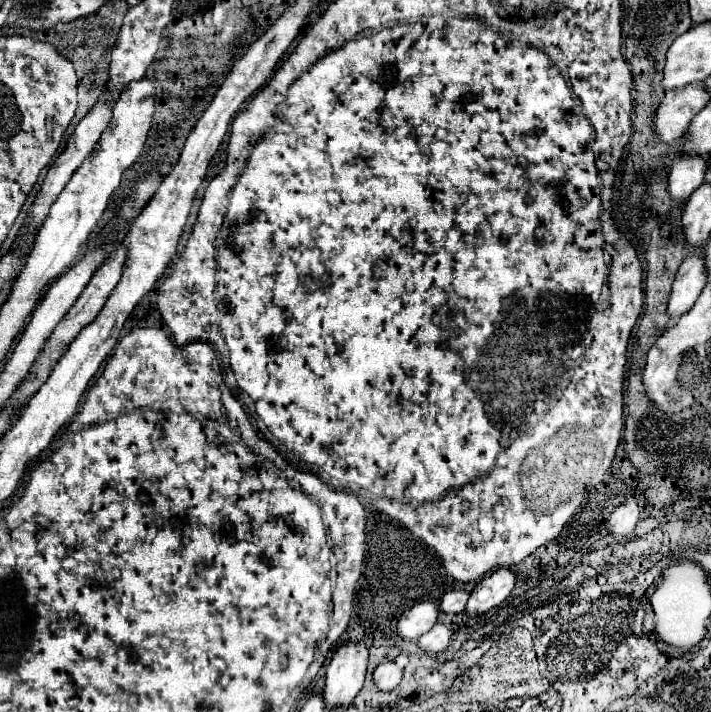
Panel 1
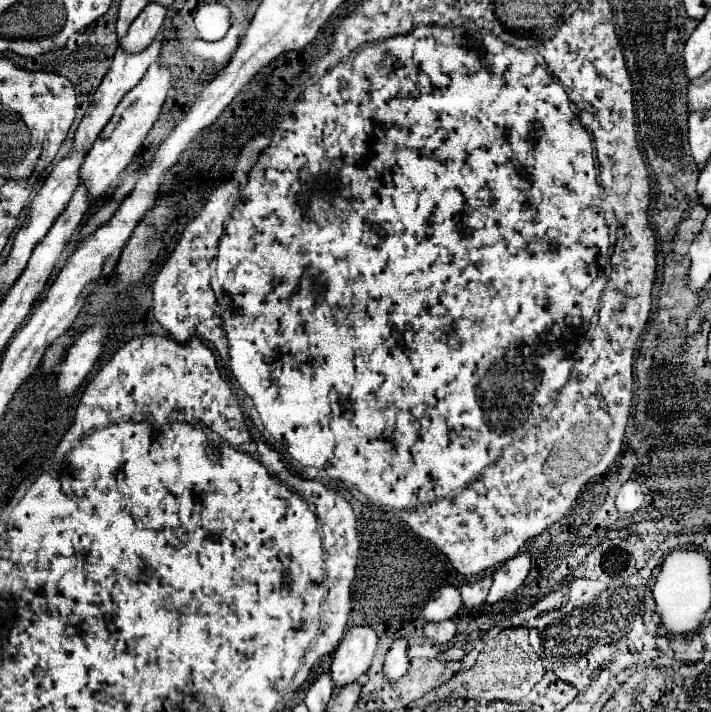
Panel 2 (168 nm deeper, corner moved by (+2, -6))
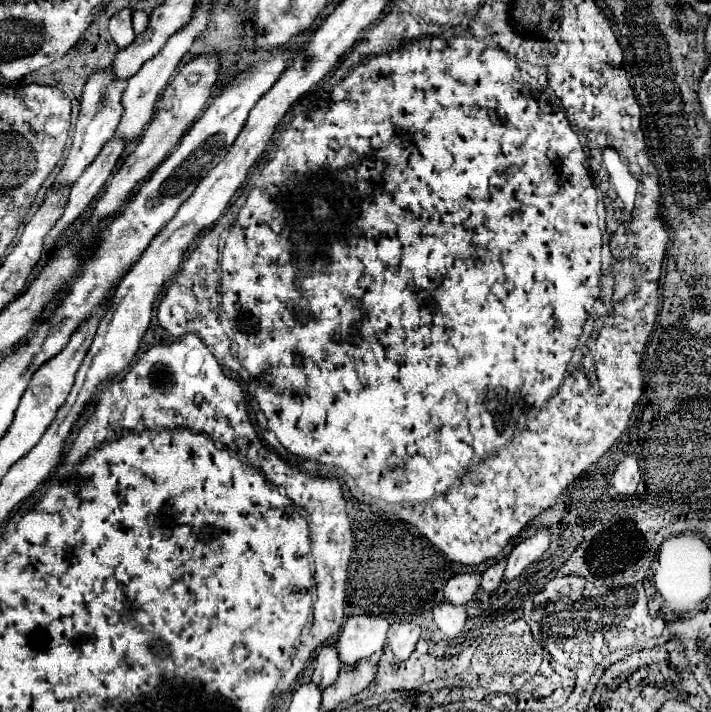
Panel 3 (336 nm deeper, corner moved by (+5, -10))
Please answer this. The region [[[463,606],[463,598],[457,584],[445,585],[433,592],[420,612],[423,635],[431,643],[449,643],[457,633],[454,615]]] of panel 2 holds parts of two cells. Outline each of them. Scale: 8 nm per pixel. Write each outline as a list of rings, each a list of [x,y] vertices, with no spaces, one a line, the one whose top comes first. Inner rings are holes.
[[[457,584],[445,585],[433,592],[420,612],[421,623],[440,622],[454,618],[463,606],[463,598]]]
[[[454,618],[444,619],[440,622],[430,622],[423,625],[423,635],[425,639],[430,639],[431,643],[449,643],[457,633],[457,624]]]

